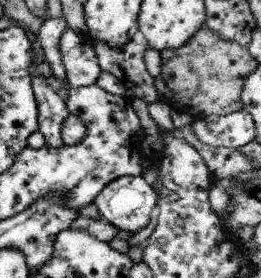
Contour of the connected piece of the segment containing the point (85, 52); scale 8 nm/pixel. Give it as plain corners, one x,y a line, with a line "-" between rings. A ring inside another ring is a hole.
67,28
60,37
59,50
70,88
86,87
96,83
102,70
92,38

